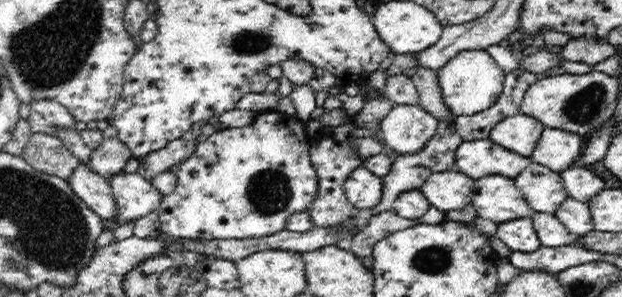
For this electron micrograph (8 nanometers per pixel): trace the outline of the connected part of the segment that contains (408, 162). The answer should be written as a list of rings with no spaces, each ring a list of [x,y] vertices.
[[[438,120],[438,128],[435,135],[427,142],[427,145],[420,152],[406,156],[394,156],[393,167],[383,178],[383,197],[381,198],[379,205],[372,210],[360,210],[350,221],[348,227],[353,229],[353,225],[358,225],[358,227],[363,229],[367,223],[367,219],[369,219],[371,215],[377,215],[377,213],[381,213],[381,211],[392,209],[393,201],[395,201],[399,195],[411,189],[419,190],[431,173],[456,170],[456,151],[459,145],[461,145],[461,142],[462,137],[457,133],[453,121]]]

